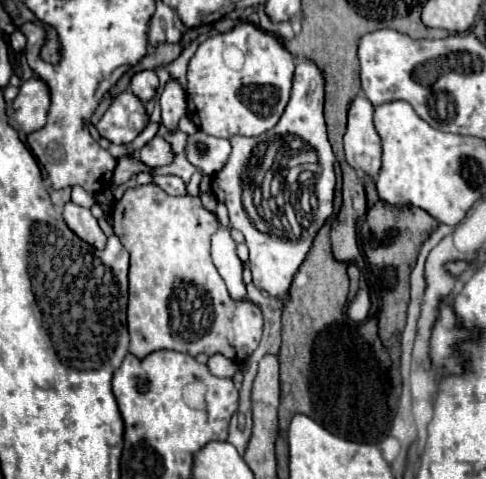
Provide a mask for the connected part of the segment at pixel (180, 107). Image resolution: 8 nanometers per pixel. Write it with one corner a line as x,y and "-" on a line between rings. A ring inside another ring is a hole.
169,79
161,97
161,115
163,115
163,125
169,129
177,129
177,121
187,113
187,99
181,83
177,79

